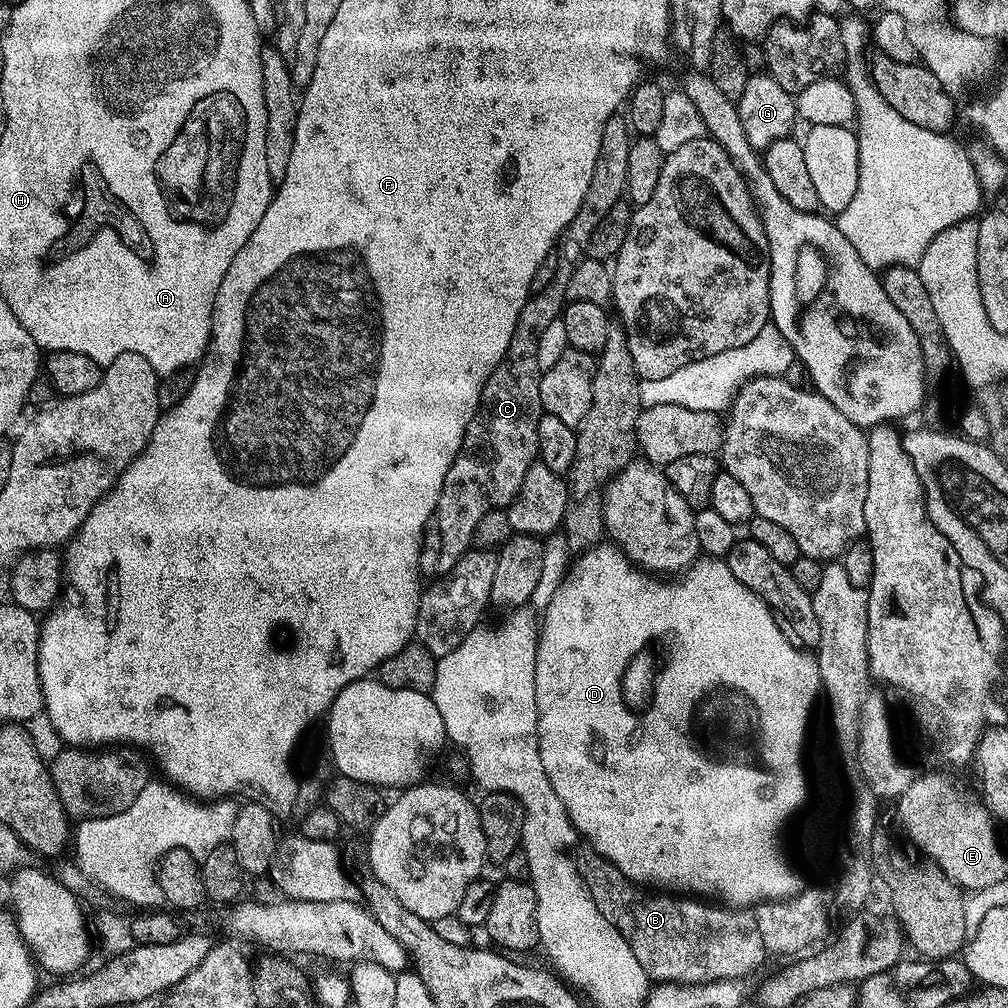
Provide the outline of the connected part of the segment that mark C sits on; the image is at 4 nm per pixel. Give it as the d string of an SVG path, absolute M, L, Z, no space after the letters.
M617 114L608 119L602 130L602 146L598 150L598 162L594 162L594 174L588 183L586 198L582 198L582 206L578 206L578 214L564 227L564 233L558 241L560 261L553 284L546 286L540 292L532 292L528 300L522 306L518 314L518 322L514 326L514 334L510 334L510 346L506 354L498 362L498 366L490 374L490 378L484 383L484 389L480 394L480 404L476 408L474 418L466 426L466 434L462 438L462 446L450 466L446 470L446 482L442 482L442 490L438 494L438 502L434 519L438 522L438 530L442 530L442 562L441 569L453 568L456 561L473 547L472 535L478 526L478 518L495 508L507 509L508 505L516 499L518 490L522 486L522 478L526 476L526 470L537 463L540 447L538 446L538 422L542 415L540 407L540 378L542 370L538 366L538 342L550 326L550 322L561 319L566 303L566 286L572 273L572 269L580 263L585 255L590 234L610 214L610 206L621 203L626 193L626 161L630 158L630 146L633 137L630 135L630 124L623 115Z

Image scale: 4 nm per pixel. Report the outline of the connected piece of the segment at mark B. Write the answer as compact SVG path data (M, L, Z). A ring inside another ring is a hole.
M585 850L582 854L579 853L578 863L580 865L580 873L590 890L590 898L594 902L594 906L598 906L598 914L605 916L618 930L618 934L622 934L622 938L626 938L630 950L634 950L634 958L638 958L638 966L642 966L642 970L646 970L649 981L661 984L687 985L716 983L719 980L740 982L743 981L743 976L748 976L751 972L756 972L763 966L766 953L764 951L764 943L762 942L762 933L758 930L758 922L751 911L733 910L727 906L717 906L712 902L701 902L696 898L677 898L672 894L653 894L651 891L645 890L641 885L632 883L631 880L624 877L622 870L618 870L609 860L603 860L597 852L591 850Z

